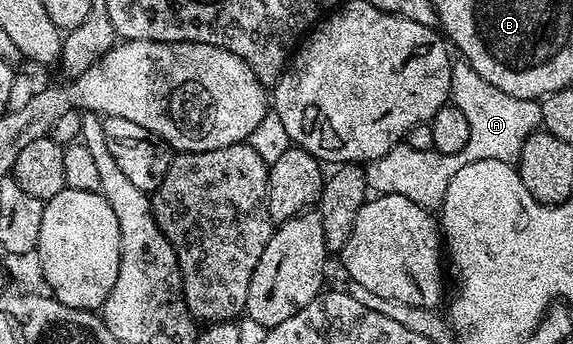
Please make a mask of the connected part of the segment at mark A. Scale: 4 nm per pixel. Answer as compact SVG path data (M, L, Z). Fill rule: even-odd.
M461 58L455 59L450 65L450 100L461 110L464 118L468 118L468 146L464 146L464 150L451 156L440 156L412 154L409 146L405 142L400 142L395 148L387 150L380 158L371 160L365 165L366 186L371 193L383 196L400 194L412 202L433 209L441 205L444 194L448 190L448 182L452 182L452 174L456 174L460 166L468 166L468 162L477 160L517 161L522 154L524 142L533 132L539 131L542 122L542 106L539 101L512 98L512 94L504 94L504 90L496 90L492 82L484 82L484 78L480 78L480 74L476 74L476 70L472 70L472 66Z

